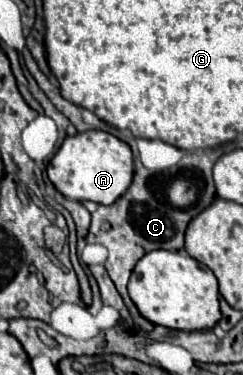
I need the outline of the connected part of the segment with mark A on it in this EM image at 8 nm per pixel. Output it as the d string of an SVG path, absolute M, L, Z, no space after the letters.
M88 130L76 136L68 136L60 150L50 160L46 174L50 182L56 186L60 194L78 202L98 202L98 204L112 204L126 188L130 186L134 174L132 150L126 142L118 140L116 136L100 130Z

